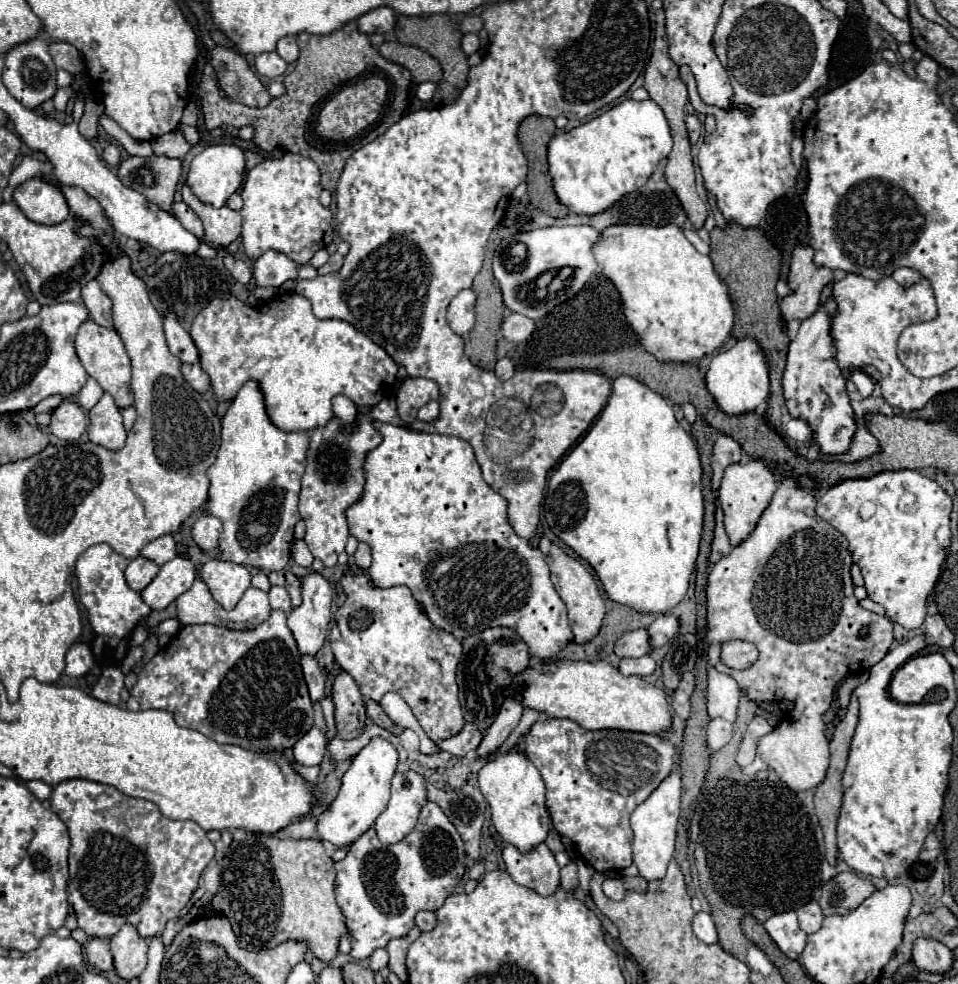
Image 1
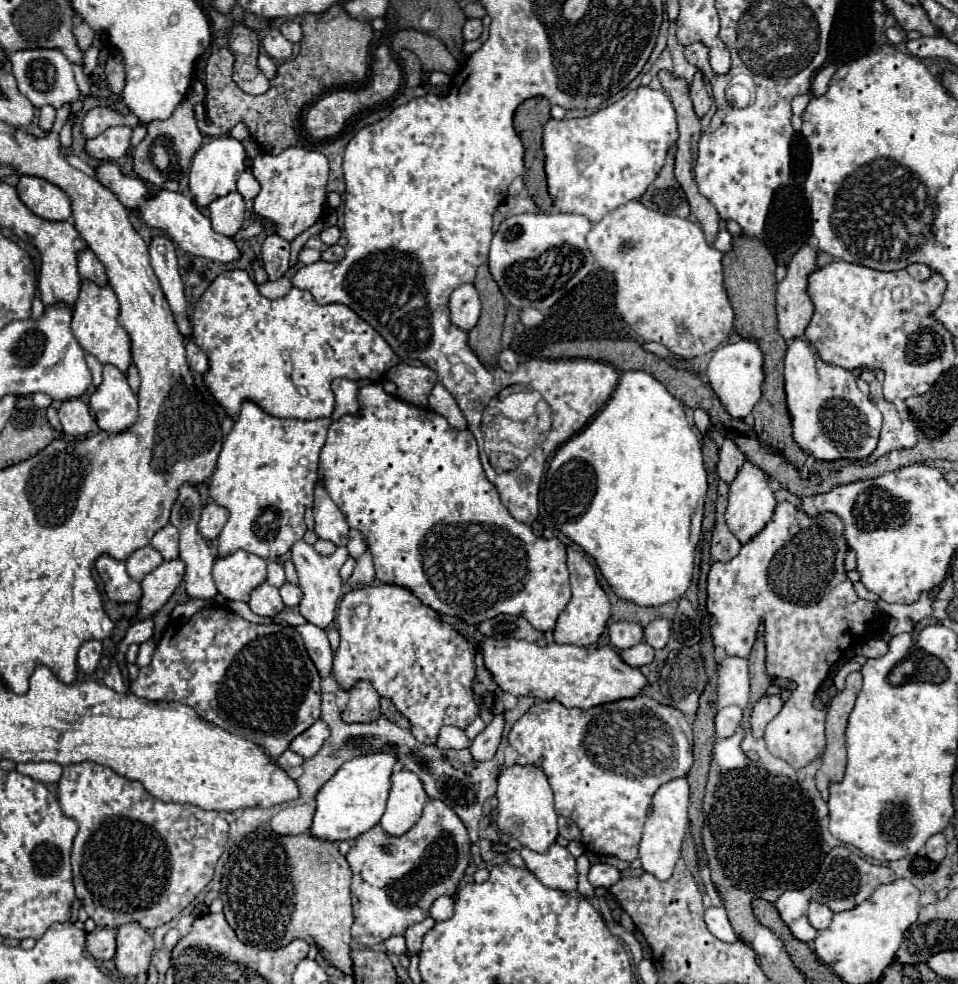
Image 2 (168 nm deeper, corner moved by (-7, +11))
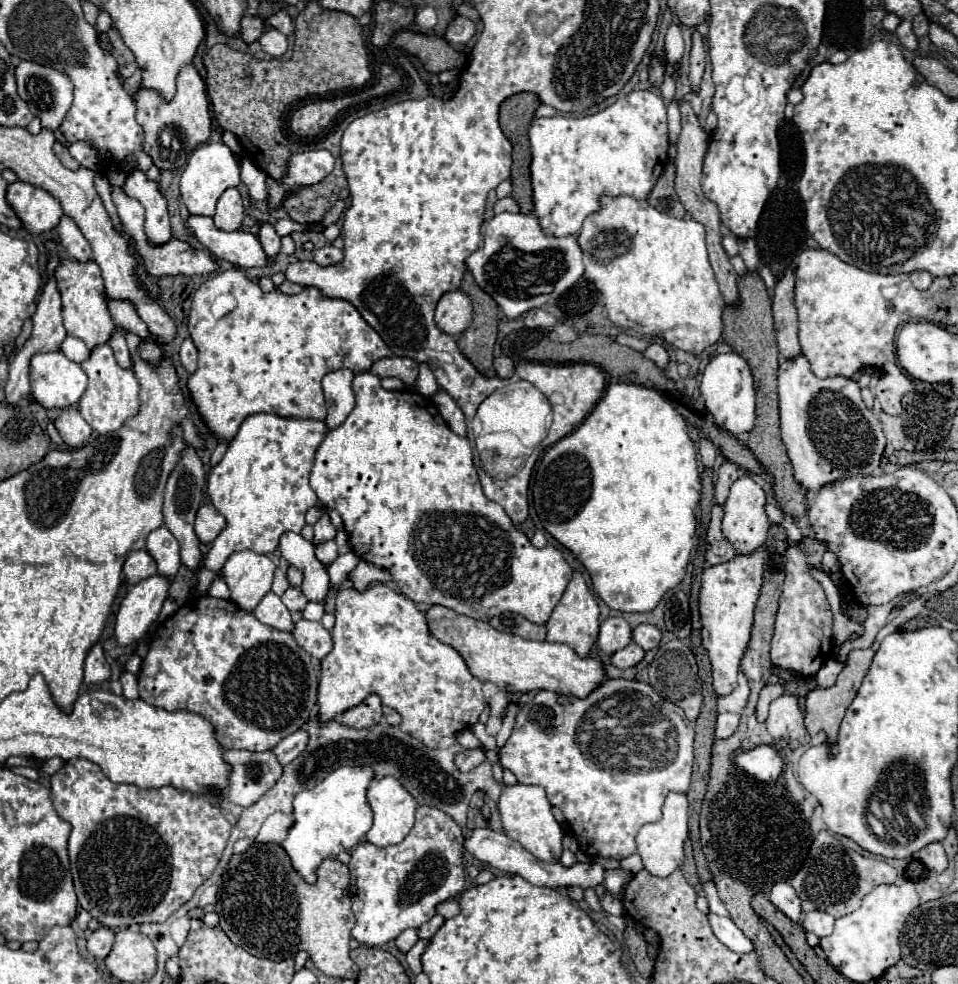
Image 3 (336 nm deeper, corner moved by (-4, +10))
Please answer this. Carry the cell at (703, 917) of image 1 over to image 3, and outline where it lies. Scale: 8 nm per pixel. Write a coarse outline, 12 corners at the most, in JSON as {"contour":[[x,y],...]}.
{"contour":[[709,912],[715,936],[729,950],[755,950],[753,942],[731,918]]}

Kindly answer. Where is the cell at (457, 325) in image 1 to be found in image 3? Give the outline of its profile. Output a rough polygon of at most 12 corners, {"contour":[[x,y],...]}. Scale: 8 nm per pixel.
{"contour":[[445,292],[435,308],[437,328],[459,336],[471,326],[471,300]]}

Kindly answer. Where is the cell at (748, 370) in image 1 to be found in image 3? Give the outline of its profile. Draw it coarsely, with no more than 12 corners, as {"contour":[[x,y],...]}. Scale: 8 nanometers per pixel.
{"contour":[[715,356],[699,384],[721,430],[745,434],[755,422],[747,362]]}

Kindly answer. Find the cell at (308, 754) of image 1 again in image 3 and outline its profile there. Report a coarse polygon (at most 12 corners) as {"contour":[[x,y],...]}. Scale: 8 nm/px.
{"contour":[[297,730],[271,752],[285,766],[305,750],[307,732]]}

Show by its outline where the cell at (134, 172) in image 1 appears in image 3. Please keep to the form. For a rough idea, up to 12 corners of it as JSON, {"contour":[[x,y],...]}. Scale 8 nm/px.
{"contour":[[187,64],[165,100],[133,94],[143,150],[161,170],[187,164],[211,136],[205,82]]}

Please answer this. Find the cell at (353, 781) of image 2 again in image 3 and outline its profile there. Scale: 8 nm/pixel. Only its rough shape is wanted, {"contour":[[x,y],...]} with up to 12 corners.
{"contour":[[341,766],[293,800],[281,848],[307,884],[365,838],[371,768]]}

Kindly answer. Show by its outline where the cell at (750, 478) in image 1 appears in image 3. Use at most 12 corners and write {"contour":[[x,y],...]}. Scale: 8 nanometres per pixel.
{"contour":[[739,478],[723,506],[723,536],[737,554],[765,544],[765,492]]}

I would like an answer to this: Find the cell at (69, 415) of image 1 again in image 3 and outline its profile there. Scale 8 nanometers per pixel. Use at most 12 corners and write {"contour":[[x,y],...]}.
{"contour":[[65,408],[53,424],[69,448],[81,448],[91,426],[77,408]]}

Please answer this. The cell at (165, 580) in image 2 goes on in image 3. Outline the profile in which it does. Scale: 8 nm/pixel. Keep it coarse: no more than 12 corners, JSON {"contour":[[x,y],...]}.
{"contour":[[151,576],[119,606],[119,646],[139,642],[157,620],[169,582]]}

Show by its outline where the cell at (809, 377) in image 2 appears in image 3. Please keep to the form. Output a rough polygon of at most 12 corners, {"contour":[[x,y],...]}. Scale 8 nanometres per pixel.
{"contour":[[779,364],[783,444],[805,492],[879,468],[885,434],[843,376]]}

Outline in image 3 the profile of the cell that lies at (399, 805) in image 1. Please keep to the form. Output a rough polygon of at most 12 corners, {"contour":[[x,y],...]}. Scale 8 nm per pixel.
{"contour":[[395,778],[371,782],[373,826],[365,840],[379,848],[409,834],[415,798]]}

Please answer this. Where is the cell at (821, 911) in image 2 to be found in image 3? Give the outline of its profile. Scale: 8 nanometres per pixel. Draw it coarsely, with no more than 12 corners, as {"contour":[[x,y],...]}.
{"contour":[[809,912],[803,928],[819,938],[833,932],[835,918],[825,912]]}

